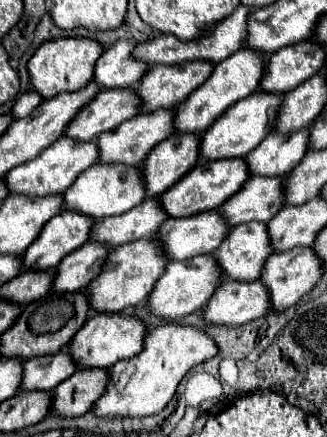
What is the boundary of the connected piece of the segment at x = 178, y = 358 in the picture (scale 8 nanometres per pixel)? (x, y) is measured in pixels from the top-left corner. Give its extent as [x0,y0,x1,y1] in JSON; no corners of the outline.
[93,323,217,419]

